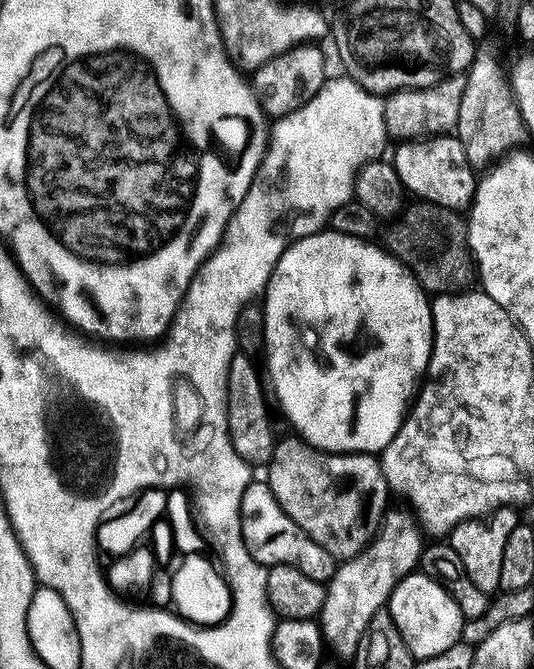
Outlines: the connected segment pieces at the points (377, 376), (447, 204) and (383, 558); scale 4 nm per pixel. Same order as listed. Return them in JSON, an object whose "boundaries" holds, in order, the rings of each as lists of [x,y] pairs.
{"boundaries":[[[[331,230],[315,232],[313,236],[303,236],[294,240],[285,248],[282,258],[268,279],[268,286],[262,293],[264,309],[264,352],[268,356],[268,372],[272,375],[270,388],[276,391],[280,399],[280,408],[288,415],[301,440],[313,444],[322,452],[363,452],[379,454],[384,451],[398,434],[400,425],[414,400],[414,393],[421,383],[420,375],[428,372],[428,360],[432,356],[432,305],[429,293],[420,286],[419,280],[390,255],[383,247],[375,248],[368,240],[359,240],[346,234],[338,234]]],[[[445,134],[422,140],[405,140],[397,143],[395,147],[396,153],[390,157],[390,163],[396,169],[400,183],[404,185],[411,195],[413,192],[413,197],[453,210],[464,210],[471,205],[476,194],[478,176],[477,173],[472,173],[475,172],[473,165],[469,164],[464,148],[455,135]]],[[[394,508],[385,511],[372,543],[354,558],[343,561],[331,580],[327,581],[326,602],[318,617],[320,630],[325,633],[325,645],[332,645],[334,638],[331,632],[335,630],[335,624],[344,625],[347,632],[354,636],[363,635],[374,614],[387,605],[396,583],[403,576],[417,571],[420,555],[424,553],[425,533],[411,511],[403,512],[400,508]]]]}

